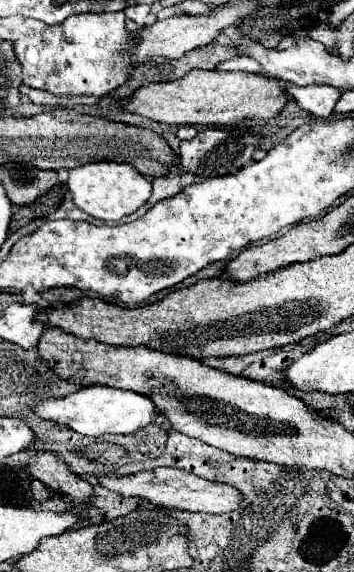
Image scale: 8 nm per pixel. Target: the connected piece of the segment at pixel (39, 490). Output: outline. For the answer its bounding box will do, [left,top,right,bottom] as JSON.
[31,480,52,502]

